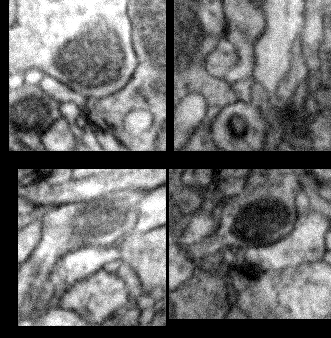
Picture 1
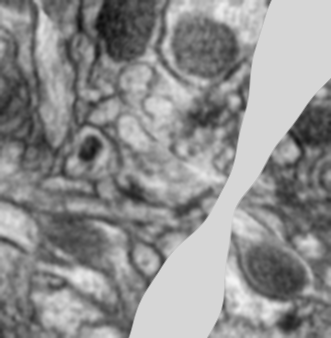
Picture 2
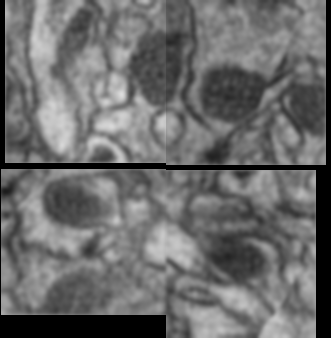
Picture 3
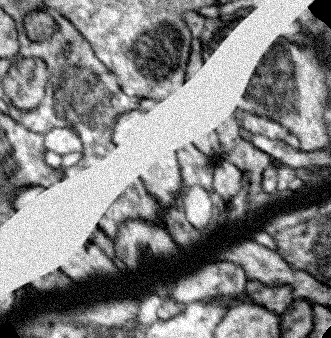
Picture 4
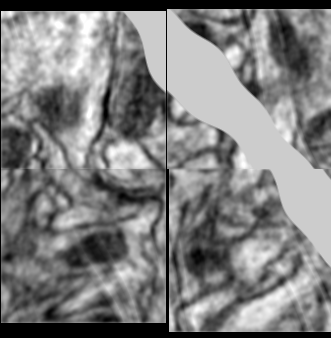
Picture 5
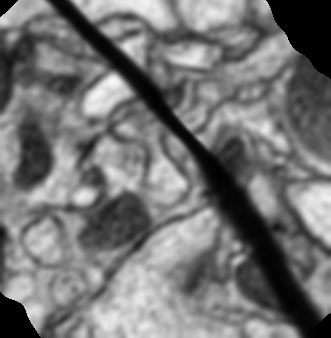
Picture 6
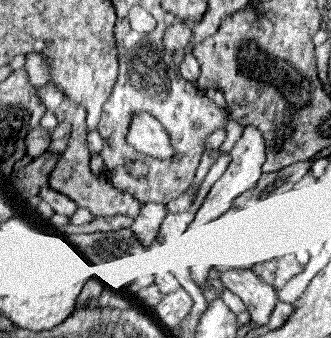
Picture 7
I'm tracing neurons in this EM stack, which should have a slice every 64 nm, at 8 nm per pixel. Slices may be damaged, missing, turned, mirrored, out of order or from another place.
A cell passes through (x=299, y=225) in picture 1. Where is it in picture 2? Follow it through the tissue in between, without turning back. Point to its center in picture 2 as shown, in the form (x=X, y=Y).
(x=239, y=298)

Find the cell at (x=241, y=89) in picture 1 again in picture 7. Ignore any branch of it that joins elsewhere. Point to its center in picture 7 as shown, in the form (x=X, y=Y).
(x=263, y=57)

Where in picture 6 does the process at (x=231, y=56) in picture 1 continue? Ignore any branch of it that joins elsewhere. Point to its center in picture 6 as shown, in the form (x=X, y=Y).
(x=84, y=195)

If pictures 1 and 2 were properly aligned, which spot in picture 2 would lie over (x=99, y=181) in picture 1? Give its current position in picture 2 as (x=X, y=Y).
(x=69, y=196)

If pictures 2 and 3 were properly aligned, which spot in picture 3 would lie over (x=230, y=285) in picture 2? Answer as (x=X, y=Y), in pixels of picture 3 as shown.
(x=31, y=210)

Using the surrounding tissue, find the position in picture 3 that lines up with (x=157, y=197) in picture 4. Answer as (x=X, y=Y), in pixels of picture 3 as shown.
(x=151, y=149)

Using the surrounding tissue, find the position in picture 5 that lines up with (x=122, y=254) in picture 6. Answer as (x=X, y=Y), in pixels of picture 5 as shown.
(x=114, y=84)

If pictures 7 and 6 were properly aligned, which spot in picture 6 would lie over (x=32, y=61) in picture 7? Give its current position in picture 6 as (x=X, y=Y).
(x=197, y=303)

